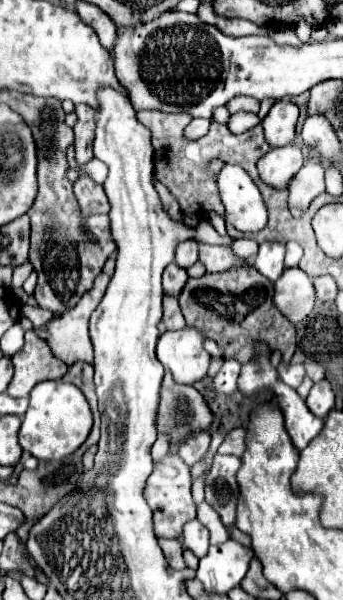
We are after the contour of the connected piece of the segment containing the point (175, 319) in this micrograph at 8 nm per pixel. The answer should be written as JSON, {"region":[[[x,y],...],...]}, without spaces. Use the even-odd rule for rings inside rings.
{"region":[[[165,297],[165,303],[163,303],[163,323],[165,323],[167,331],[177,331],[177,329],[185,327],[185,319],[181,315],[179,303],[173,297]]]}

